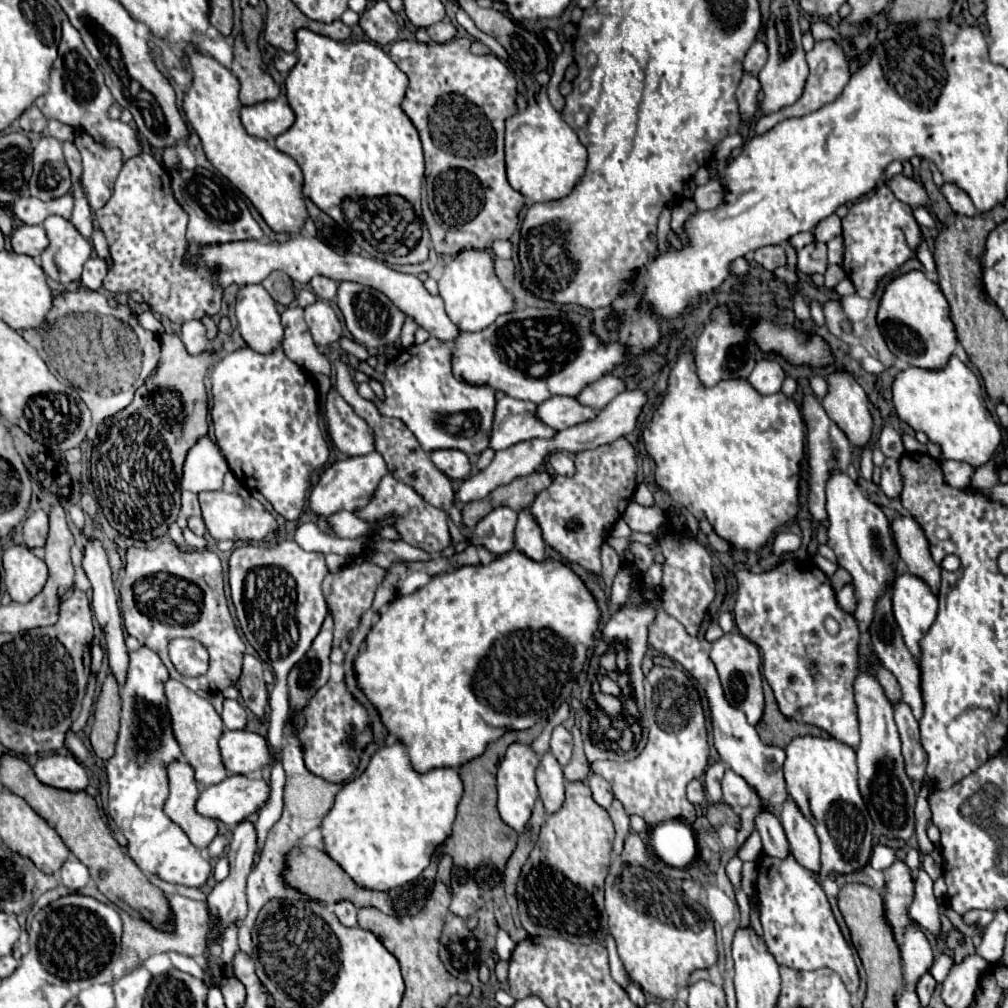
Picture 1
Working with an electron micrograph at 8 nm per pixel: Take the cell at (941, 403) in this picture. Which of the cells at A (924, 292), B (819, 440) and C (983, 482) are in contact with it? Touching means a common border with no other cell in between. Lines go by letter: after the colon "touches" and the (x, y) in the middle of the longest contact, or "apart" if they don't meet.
A: touches (929, 369)
B: apart
C: touches (987, 463)

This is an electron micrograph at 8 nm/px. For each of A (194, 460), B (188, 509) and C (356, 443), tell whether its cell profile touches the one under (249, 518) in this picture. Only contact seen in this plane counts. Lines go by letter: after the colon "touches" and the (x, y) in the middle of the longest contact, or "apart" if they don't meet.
A: touches (209, 491)
B: touches (199, 504)
C: apart

